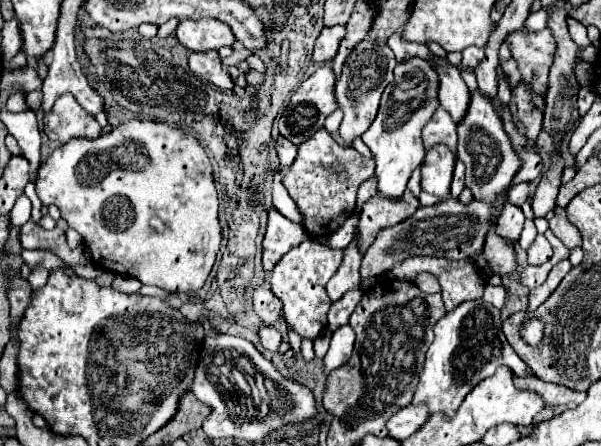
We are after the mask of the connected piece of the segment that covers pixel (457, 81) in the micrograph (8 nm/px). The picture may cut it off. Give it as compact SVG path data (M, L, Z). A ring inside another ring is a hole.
M434 65L440 75L440 105L452 115L454 123L462 123L470 107L470 91L460 77L456 67L448 65Z

